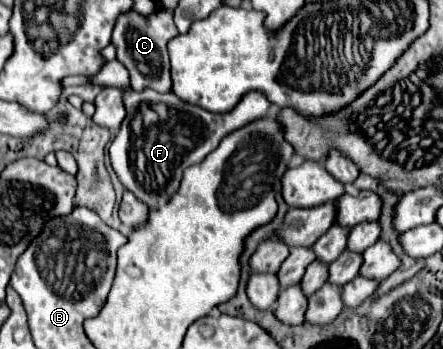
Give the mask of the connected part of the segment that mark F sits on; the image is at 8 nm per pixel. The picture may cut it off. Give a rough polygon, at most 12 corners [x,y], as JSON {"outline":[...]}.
{"outline":[[112,60],[92,84],[124,88],[110,144],[120,182],[148,208],[228,134],[266,116],[248,92],[214,114],[176,94],[132,92]]}

